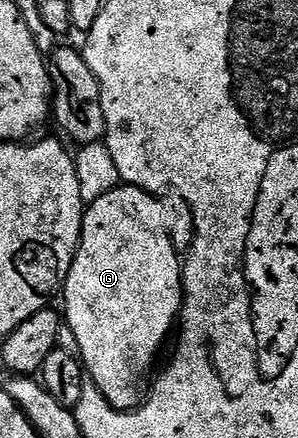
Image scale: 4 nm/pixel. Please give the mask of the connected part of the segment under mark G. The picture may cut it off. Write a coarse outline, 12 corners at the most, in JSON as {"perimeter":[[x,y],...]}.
{"perimeter":[[156,194],[86,206],[63,319],[118,411],[181,313]]}

